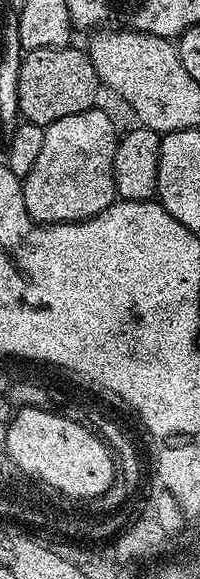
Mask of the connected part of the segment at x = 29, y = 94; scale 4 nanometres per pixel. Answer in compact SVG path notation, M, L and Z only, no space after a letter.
M75 46L66 48L43 48L30 50L20 57L18 70L18 106L21 117L29 124L47 126L58 122L58 118L70 118L70 114L82 114L86 110L97 107L96 95L102 92L102 85L94 66L90 62L87 51L80 52Z

